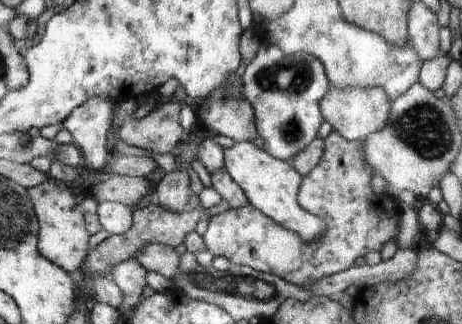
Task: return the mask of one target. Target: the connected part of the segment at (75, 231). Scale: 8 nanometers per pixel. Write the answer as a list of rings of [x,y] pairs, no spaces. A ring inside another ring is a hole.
[[[47,178],[42,184],[27,189],[30,202],[38,217],[38,250],[51,263],[58,265],[68,274],[77,271],[90,253],[88,231],[82,210],[82,199],[63,183]]]

